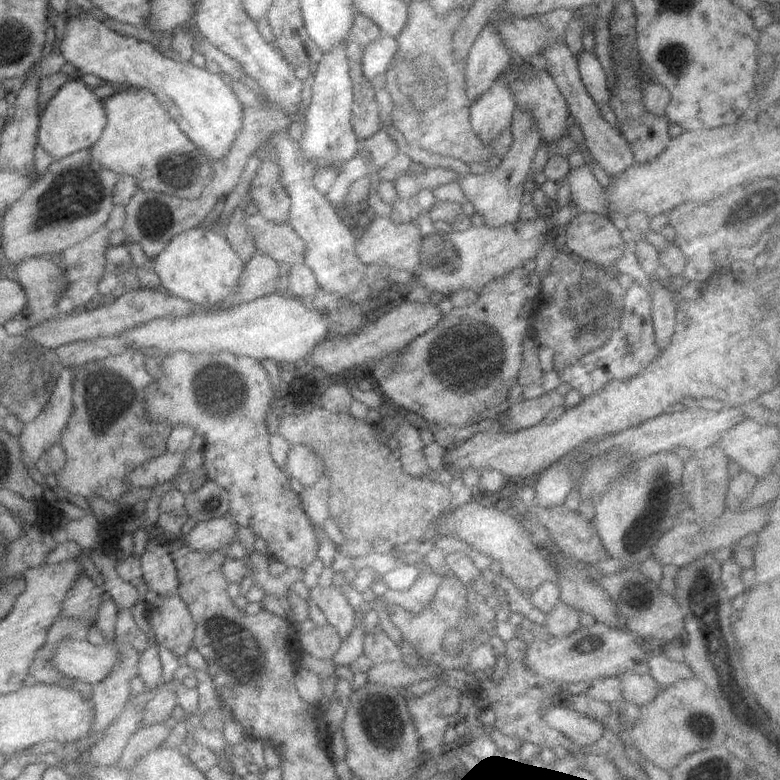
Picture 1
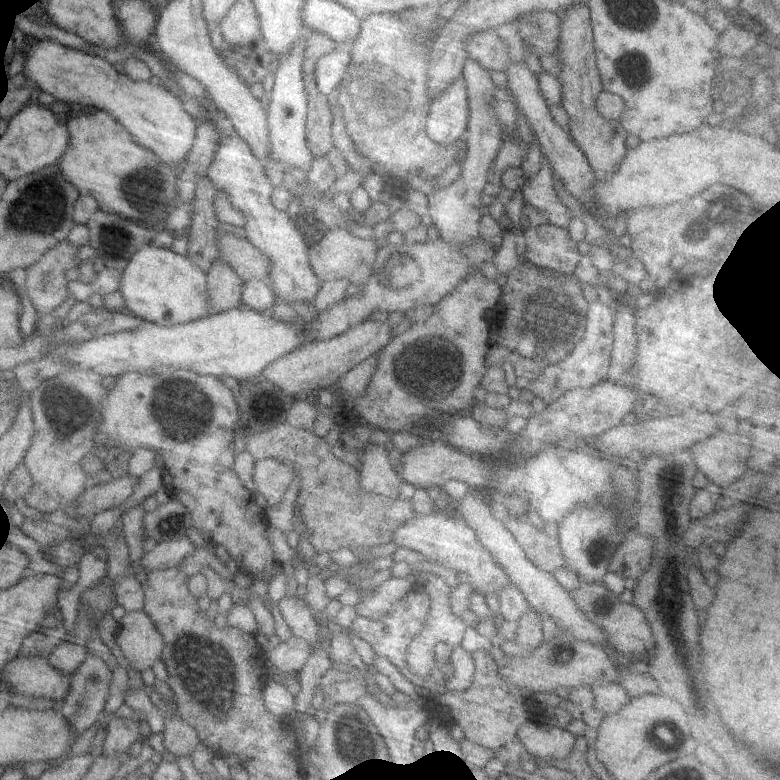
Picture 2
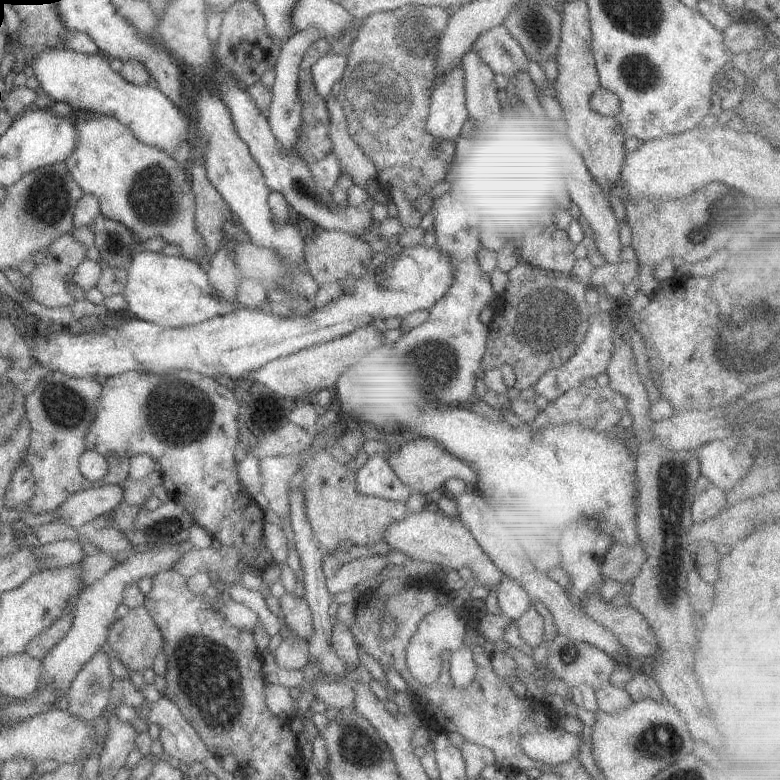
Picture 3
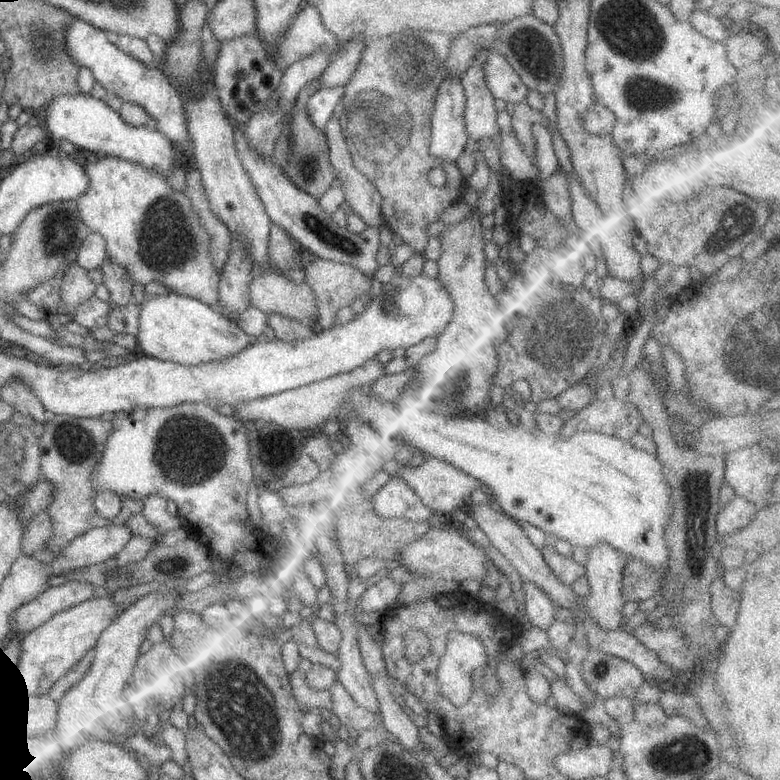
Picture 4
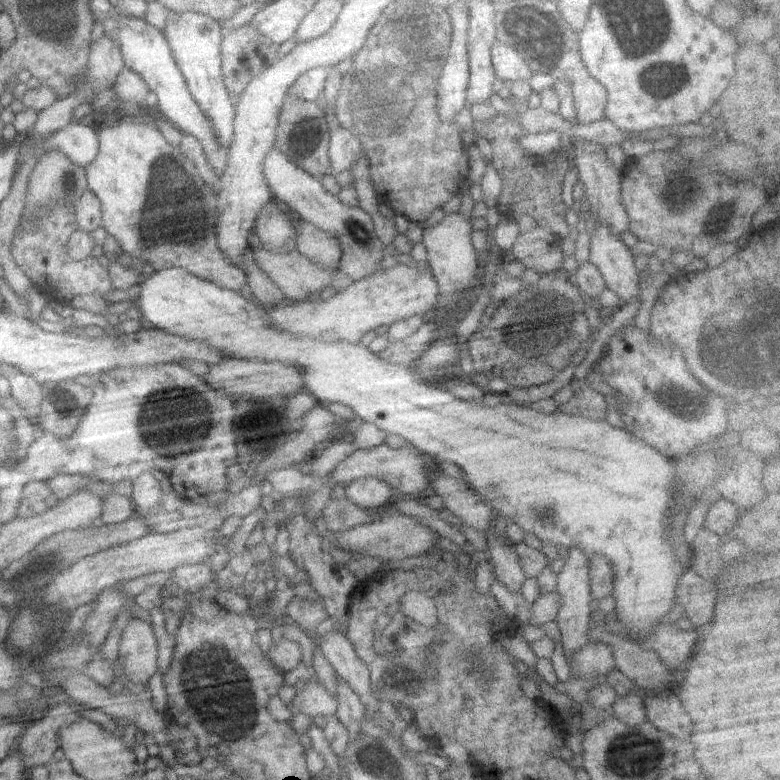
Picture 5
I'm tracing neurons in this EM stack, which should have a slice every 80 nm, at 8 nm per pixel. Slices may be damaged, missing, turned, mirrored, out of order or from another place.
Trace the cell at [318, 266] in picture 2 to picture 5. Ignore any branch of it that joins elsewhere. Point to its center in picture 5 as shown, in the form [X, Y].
[322, 249]

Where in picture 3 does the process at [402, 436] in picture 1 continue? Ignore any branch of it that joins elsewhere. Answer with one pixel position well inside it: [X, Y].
[375, 478]

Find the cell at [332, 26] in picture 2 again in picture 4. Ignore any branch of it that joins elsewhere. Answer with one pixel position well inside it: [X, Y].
[306, 35]

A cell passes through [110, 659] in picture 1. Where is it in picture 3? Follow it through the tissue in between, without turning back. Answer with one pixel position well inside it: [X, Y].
[15, 677]

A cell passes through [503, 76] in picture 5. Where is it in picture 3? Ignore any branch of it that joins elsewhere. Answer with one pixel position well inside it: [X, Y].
[498, 49]

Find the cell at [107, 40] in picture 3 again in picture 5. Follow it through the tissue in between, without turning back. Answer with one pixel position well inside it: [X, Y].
[142, 49]

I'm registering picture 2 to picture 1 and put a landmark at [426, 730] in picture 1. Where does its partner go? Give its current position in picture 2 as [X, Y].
[394, 743]

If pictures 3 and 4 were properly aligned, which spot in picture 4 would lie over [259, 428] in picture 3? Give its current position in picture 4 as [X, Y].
[271, 460]

